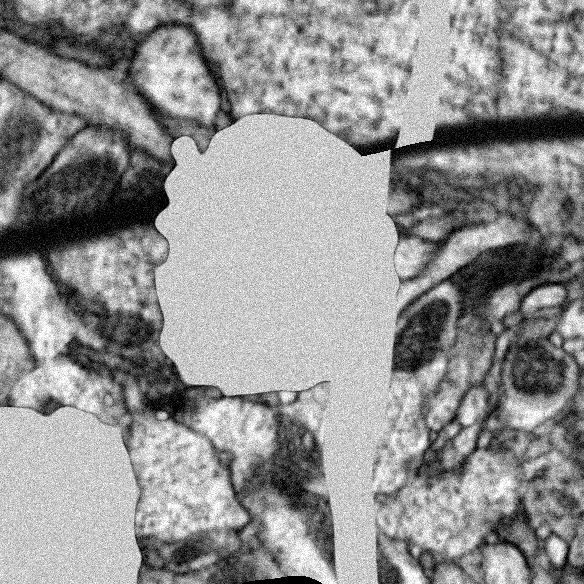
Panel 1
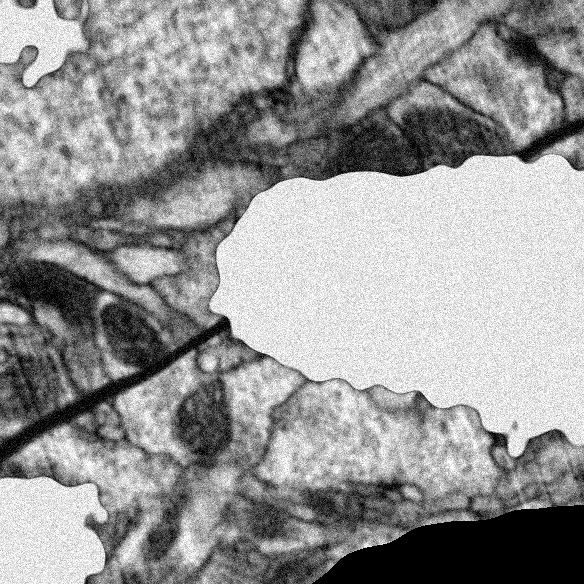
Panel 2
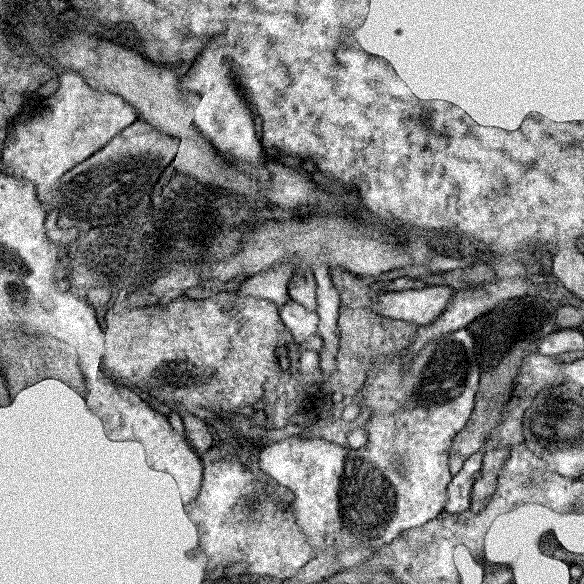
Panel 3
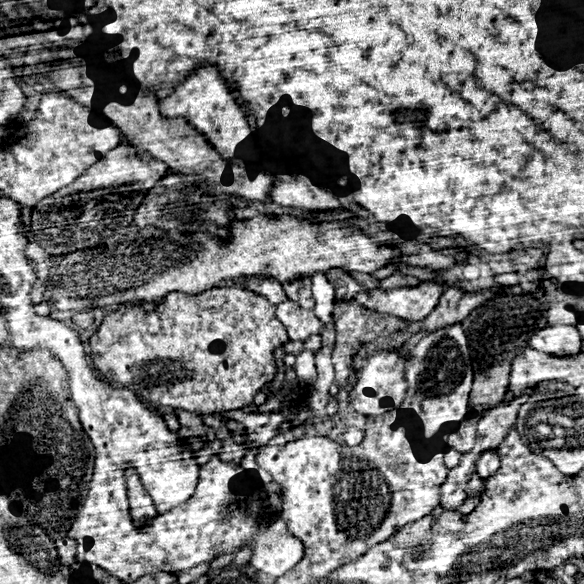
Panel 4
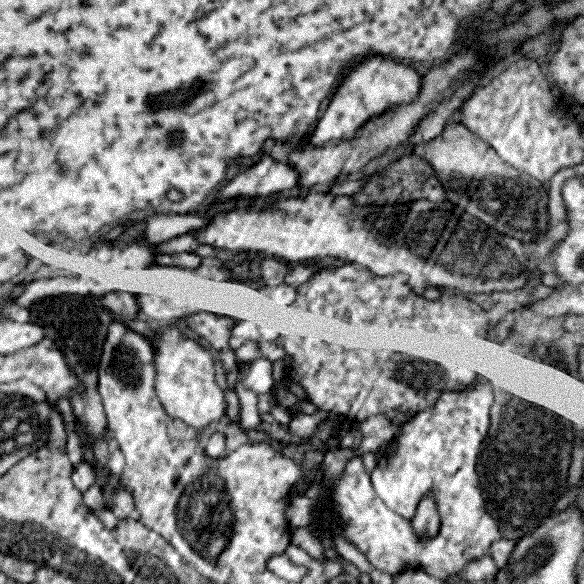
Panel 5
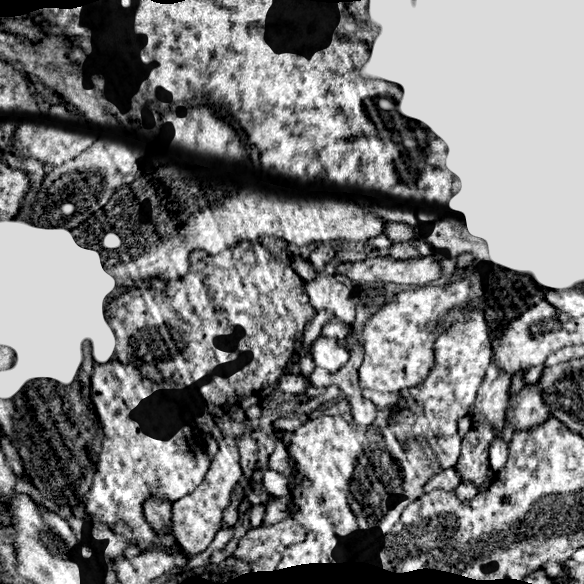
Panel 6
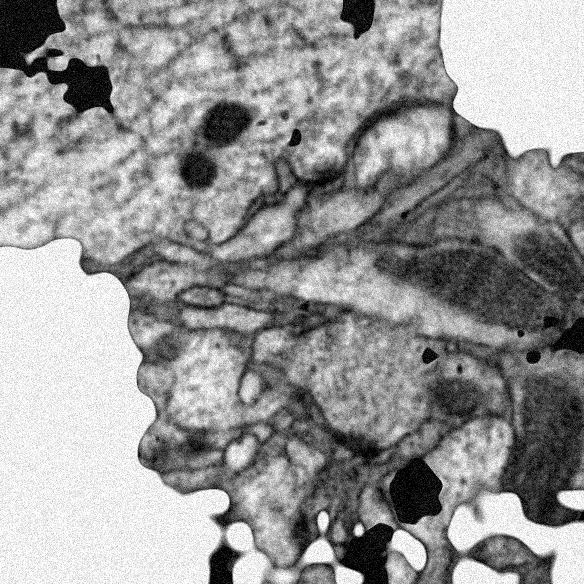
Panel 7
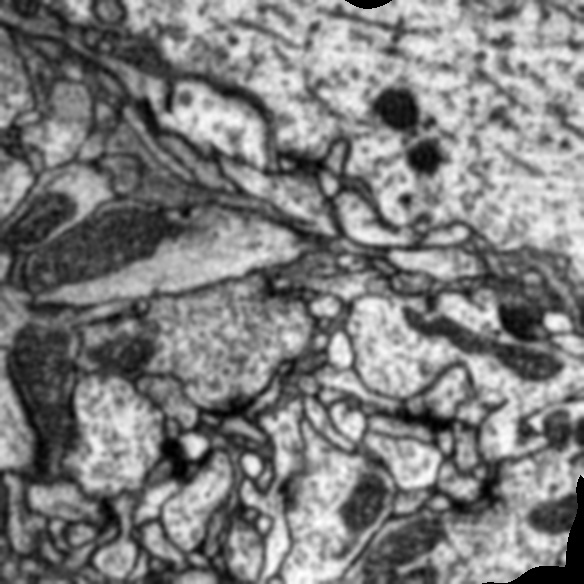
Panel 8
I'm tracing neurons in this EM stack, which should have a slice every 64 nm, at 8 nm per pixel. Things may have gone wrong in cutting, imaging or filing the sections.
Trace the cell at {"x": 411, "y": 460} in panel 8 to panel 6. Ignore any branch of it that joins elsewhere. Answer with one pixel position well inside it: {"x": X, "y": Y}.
{"x": 449, "y": 449}

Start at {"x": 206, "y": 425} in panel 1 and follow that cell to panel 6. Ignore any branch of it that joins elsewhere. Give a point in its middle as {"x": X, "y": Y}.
{"x": 350, "y": 486}

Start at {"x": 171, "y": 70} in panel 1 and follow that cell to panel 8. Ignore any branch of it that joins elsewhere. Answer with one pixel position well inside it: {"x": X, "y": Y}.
{"x": 222, "y": 127}

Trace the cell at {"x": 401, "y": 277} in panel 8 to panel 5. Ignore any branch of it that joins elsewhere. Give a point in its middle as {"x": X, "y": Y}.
{"x": 184, "y": 260}

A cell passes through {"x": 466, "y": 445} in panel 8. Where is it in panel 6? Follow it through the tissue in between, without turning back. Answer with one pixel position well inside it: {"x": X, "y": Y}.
{"x": 491, "y": 398}

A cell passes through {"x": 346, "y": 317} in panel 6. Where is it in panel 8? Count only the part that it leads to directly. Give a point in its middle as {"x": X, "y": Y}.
{"x": 328, "y": 307}

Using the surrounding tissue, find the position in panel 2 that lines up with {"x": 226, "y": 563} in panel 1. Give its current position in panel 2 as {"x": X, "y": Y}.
{"x": 279, "y": 515}

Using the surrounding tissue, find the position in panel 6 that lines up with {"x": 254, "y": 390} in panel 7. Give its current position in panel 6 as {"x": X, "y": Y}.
{"x": 350, "y": 349}

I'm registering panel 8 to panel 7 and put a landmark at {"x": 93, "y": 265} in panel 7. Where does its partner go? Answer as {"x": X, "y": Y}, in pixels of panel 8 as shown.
{"x": 524, "y": 254}

